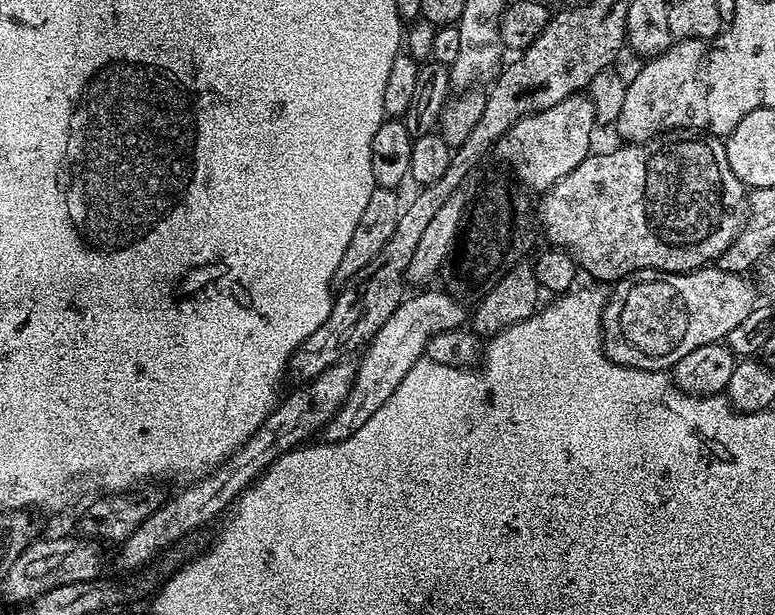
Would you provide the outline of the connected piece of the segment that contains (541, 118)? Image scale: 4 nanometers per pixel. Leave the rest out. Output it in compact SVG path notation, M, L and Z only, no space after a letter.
M577 94L519 120L504 135L504 143L496 144L494 152L496 156L504 153L512 159L520 176L539 187L543 194L566 178L566 174L570 174L570 170L577 168L593 151L592 127L595 124L598 124L598 117L591 95Z

